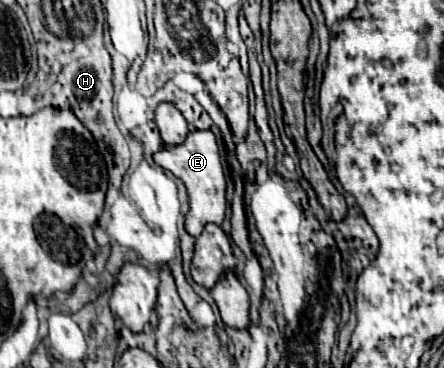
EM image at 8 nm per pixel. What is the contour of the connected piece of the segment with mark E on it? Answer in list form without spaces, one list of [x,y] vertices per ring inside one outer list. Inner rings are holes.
[[[191,131],[183,145],[175,147],[163,147],[153,155],[155,163],[163,169],[169,169],[173,175],[177,175],[189,193],[189,213],[185,217],[185,229],[193,237],[199,237],[203,233],[203,227],[207,223],[221,225],[225,219],[227,199],[225,199],[225,175],[221,169],[219,149],[215,135],[209,131]]]

